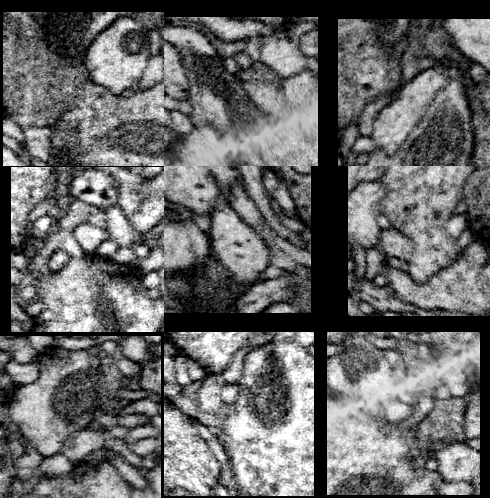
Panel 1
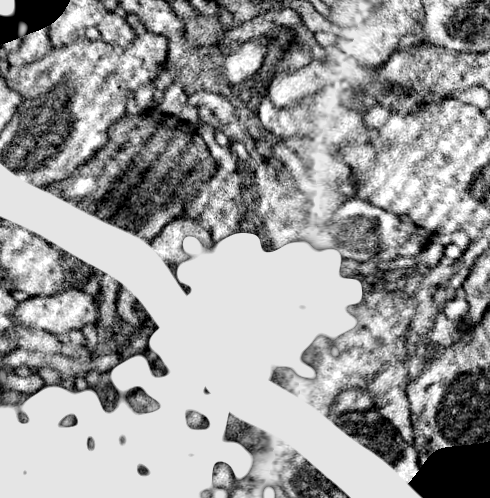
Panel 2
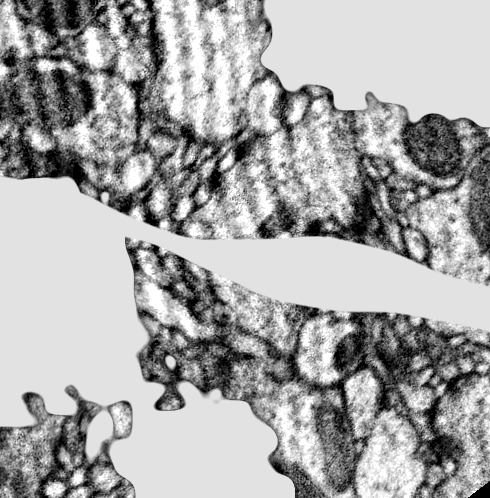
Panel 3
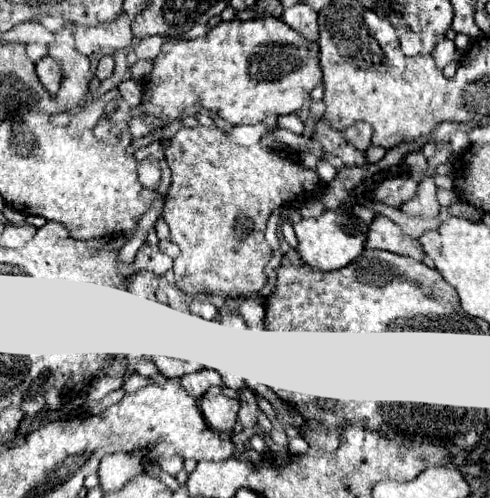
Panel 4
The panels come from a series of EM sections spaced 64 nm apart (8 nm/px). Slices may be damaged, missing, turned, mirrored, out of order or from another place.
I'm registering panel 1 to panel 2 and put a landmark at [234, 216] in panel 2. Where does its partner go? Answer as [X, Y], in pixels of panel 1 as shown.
[100, 124]

